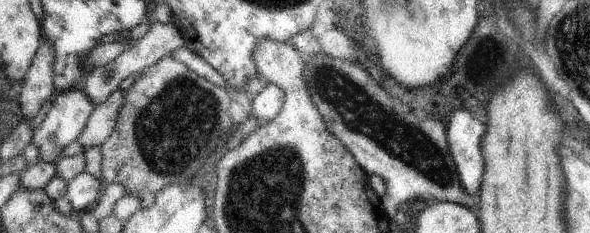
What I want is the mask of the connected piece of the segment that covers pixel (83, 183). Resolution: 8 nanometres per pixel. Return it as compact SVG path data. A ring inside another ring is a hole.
M85 170L68 181L67 194L65 195L73 205L72 214L75 211L85 209L90 203L97 201L103 191L102 180L92 176Z

